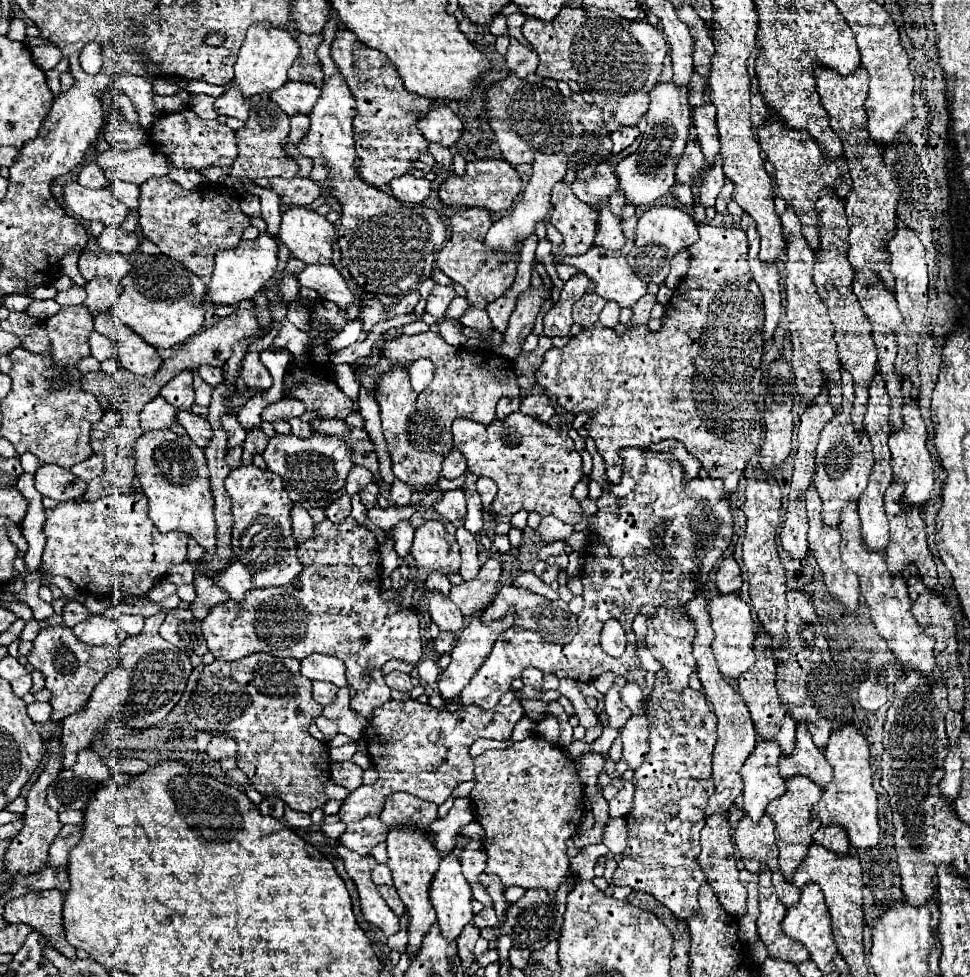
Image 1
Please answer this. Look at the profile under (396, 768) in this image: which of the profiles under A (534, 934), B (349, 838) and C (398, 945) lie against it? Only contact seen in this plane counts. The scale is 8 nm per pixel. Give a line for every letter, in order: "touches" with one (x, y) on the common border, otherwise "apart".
A: apart
B: touches (362, 818)
C: apart

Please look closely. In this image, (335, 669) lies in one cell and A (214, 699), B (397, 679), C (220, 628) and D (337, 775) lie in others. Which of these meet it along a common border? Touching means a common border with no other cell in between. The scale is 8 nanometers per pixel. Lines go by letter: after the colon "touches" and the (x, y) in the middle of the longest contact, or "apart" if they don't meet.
A: touches (302, 674)
B: apart
C: touches (334, 657)
D: apart

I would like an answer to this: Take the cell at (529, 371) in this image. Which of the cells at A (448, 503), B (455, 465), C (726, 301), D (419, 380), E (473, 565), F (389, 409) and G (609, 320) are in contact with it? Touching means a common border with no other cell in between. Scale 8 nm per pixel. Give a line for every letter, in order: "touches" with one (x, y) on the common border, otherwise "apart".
A: apart
B: apart
C: touches (541, 363)
D: apart
E: apart
F: touches (516, 376)
G: apart

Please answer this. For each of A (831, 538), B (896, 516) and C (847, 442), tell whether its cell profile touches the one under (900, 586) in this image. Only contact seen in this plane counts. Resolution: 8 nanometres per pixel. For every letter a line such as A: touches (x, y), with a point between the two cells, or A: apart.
A: touches (847, 565)
B: touches (887, 566)
C: touches (845, 507)

